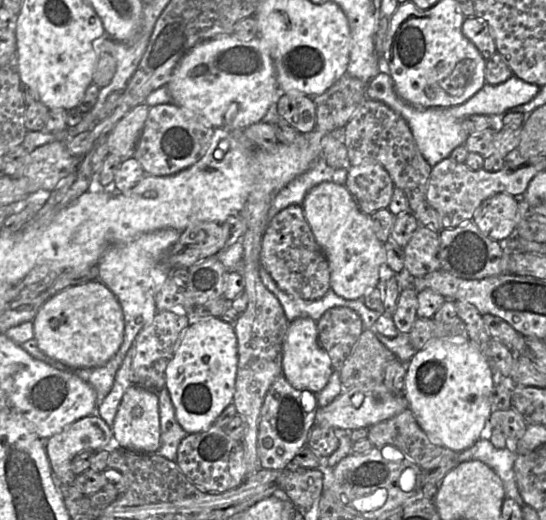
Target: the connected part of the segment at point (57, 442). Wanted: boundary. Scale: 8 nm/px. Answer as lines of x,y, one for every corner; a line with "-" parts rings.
97,414
74,421
44,441
54,478
59,485
74,485
73,458
83,450
110,449
112,428

